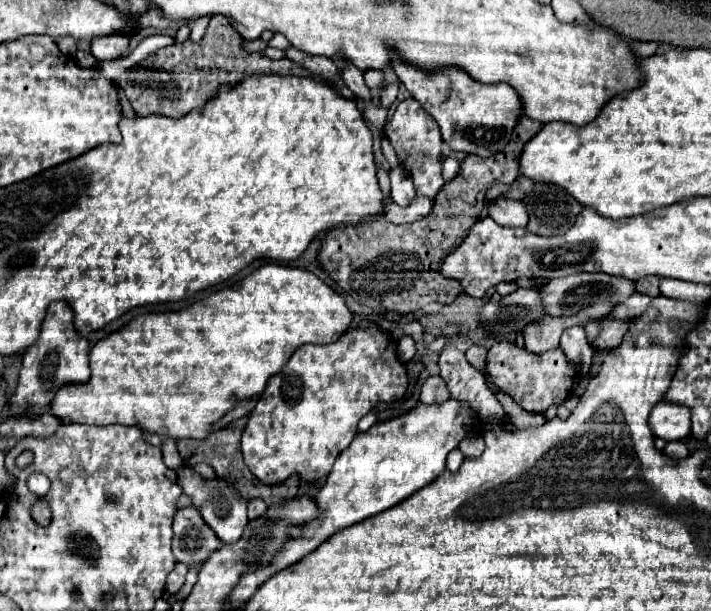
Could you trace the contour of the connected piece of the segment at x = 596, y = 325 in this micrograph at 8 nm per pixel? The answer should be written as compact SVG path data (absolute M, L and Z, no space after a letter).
M597 318L597 320L589 320L583 324L583 330L585 330L585 336L587 340L595 339L601 331L602 322L605 322L605 318Z

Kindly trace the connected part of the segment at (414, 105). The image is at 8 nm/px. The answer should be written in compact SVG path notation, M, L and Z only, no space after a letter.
M409 98L409 100L399 102L399 106L395 108L393 116L389 118L389 122L385 126L385 136L393 148L395 148L395 144L399 144L395 148L397 158L401 160L401 166L411 174L417 194L427 196L427 198L435 198L437 192L441 190L441 186L445 184L443 174L441 174L443 138L441 138L441 130L437 126L437 122L421 108L421 104L417 100Z

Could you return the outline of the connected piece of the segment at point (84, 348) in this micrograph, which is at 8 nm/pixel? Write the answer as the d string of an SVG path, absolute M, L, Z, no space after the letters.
M55 300L47 308L47 316L41 326L41 334L33 346L23 352L21 372L17 390L11 398L11 414L21 414L29 410L33 416L39 416L43 406L49 406L55 392L65 384L87 382L89 380L89 340L83 338L73 326L73 310L69 302Z

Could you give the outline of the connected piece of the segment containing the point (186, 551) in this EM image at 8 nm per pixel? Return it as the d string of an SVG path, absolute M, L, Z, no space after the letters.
M195 506L177 510L177 518L173 522L173 554L177 562L187 566L201 564L205 558L223 546L217 534L203 520L201 512Z

